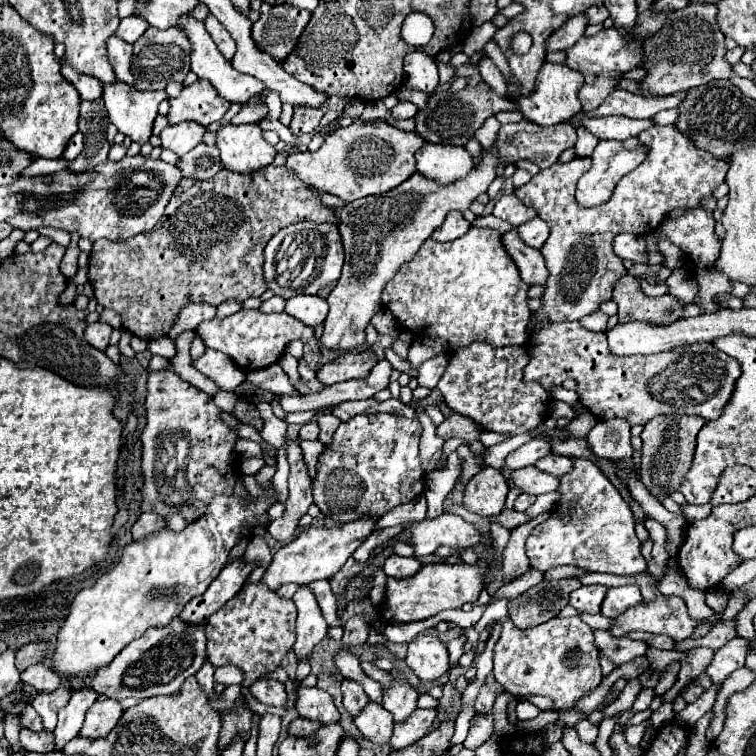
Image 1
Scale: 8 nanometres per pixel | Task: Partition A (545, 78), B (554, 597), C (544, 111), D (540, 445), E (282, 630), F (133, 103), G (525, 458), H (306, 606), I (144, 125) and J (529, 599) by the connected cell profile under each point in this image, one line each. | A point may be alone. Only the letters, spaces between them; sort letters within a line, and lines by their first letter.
A C
B J
D G
E
F I
H

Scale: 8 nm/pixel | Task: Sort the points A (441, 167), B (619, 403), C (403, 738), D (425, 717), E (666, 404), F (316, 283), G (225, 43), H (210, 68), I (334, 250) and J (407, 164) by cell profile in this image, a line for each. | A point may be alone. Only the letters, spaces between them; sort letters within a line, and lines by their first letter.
A
B E
C D
F I
G
H
J

